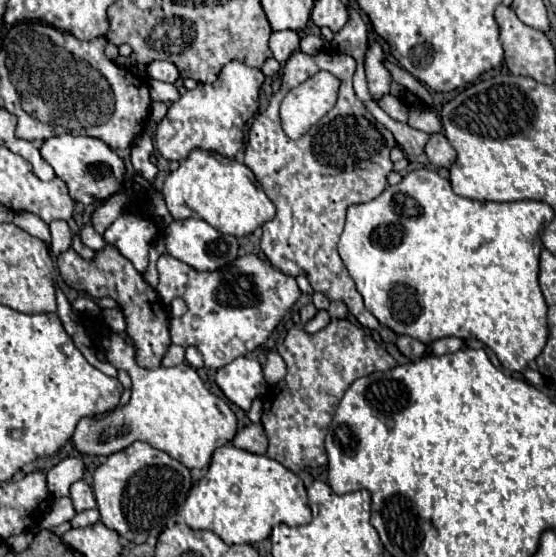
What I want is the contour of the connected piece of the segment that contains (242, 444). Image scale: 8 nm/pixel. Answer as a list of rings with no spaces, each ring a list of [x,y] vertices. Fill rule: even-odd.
[[[249,424],[249,426],[241,428],[235,434],[231,444],[235,448],[241,448],[241,450],[247,450],[247,452],[253,452],[253,454],[265,454],[265,450],[267,450],[267,436],[265,436],[261,424]]]

